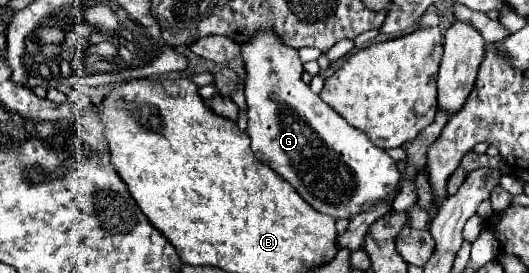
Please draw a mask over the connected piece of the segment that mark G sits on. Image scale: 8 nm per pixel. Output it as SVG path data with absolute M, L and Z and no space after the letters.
M263 28L253 40L241 44L241 58L247 72L245 102L251 150L257 160L287 180L309 206L333 218L353 218L397 192L395 160L311 92L301 80L305 70L295 48L281 44L275 32Z

